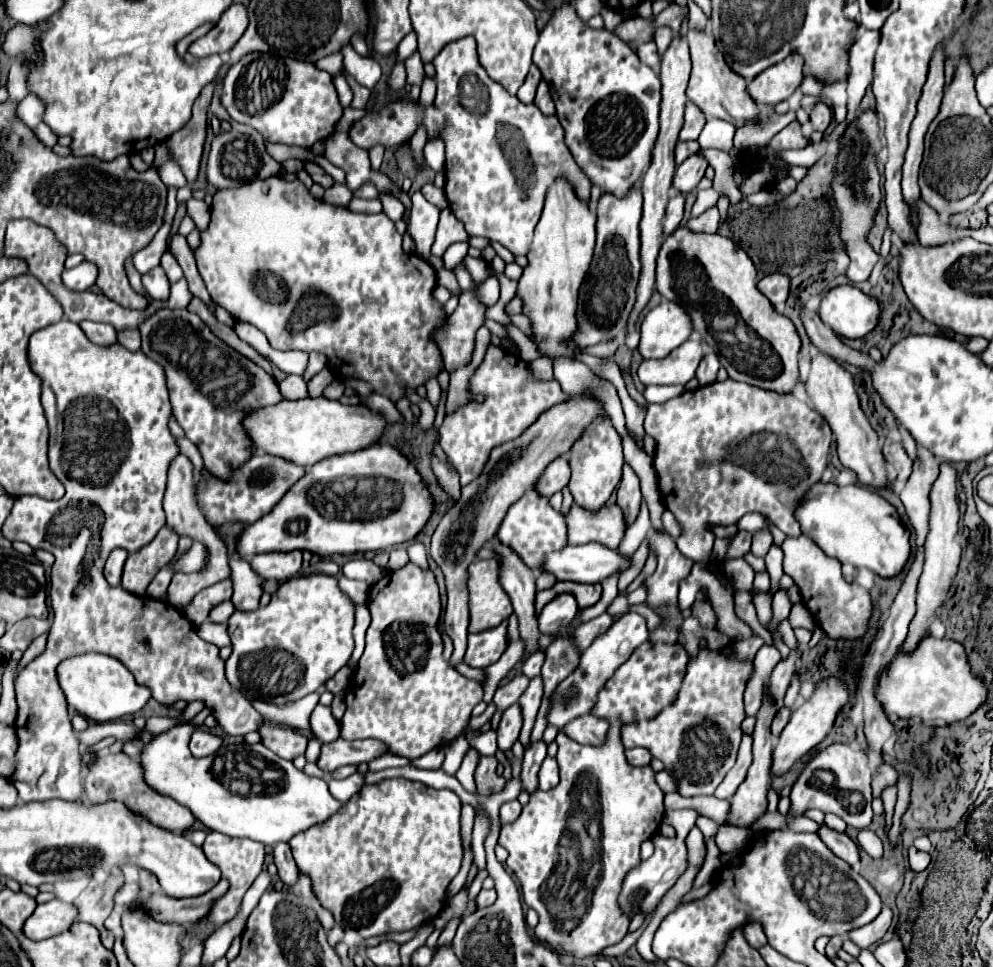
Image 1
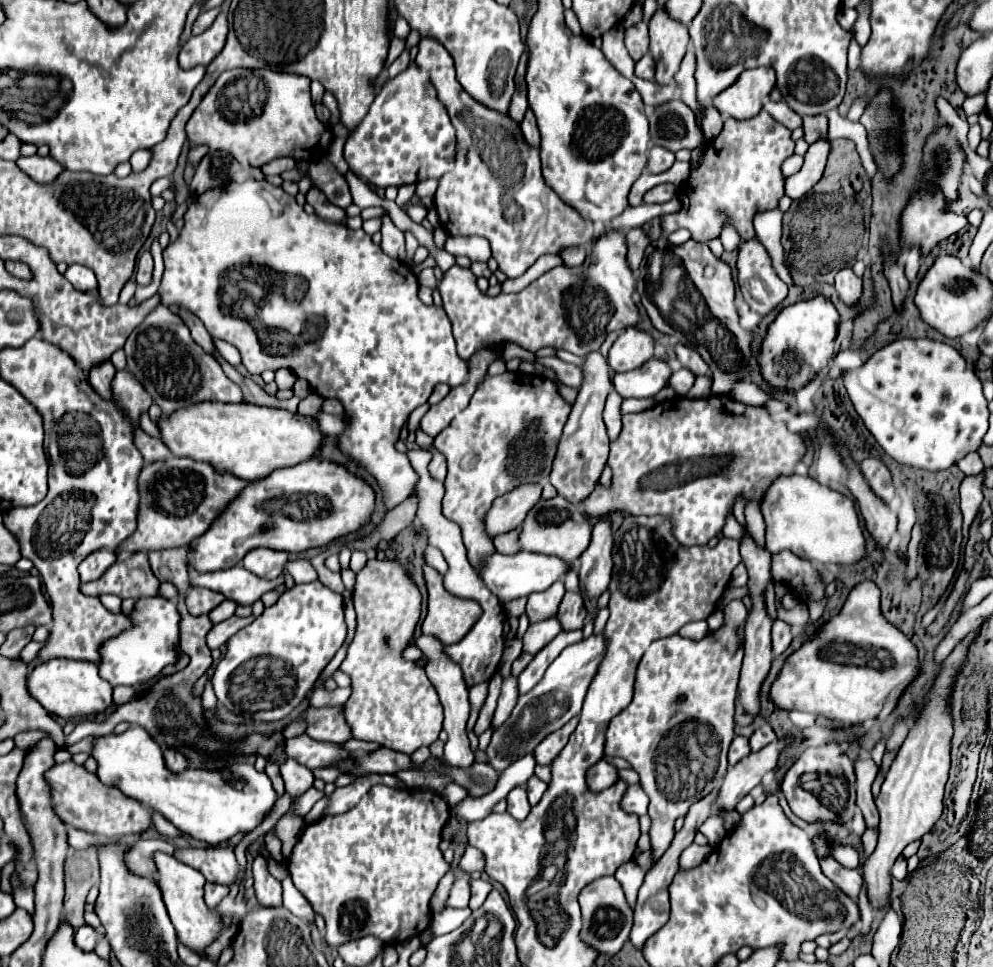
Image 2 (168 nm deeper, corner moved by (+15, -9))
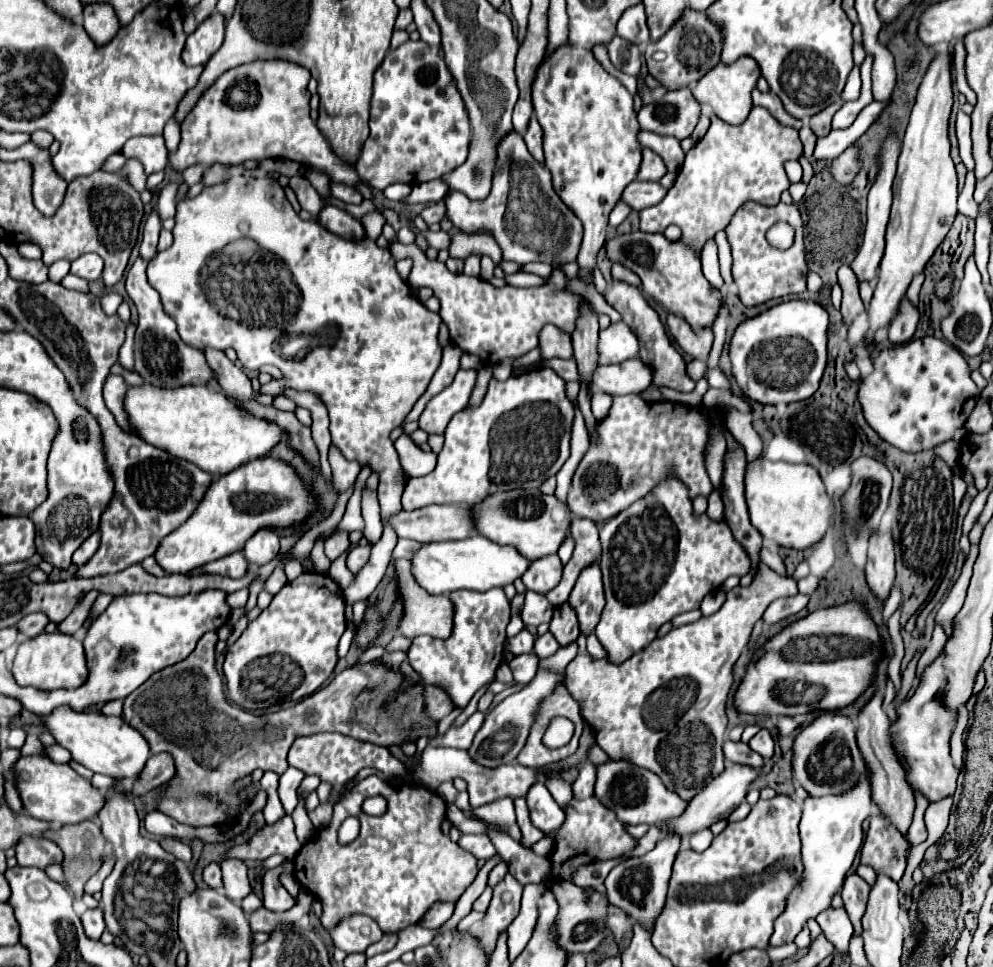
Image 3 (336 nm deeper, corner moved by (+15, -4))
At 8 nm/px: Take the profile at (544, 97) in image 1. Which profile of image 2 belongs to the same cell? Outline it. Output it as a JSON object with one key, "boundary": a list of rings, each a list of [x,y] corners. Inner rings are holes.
{"boundary":[[[527,109],[523,121],[521,121],[521,131],[525,141],[529,141],[529,145],[539,145],[539,129],[537,129],[537,121],[531,109]]]}

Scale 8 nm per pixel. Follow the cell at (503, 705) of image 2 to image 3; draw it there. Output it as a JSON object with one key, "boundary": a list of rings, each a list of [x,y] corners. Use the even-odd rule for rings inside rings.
{"boundary":[[[535,652],[529,654],[521,654],[517,658],[513,658],[509,662],[509,668],[513,672],[513,680],[517,684],[527,684],[533,680],[533,676],[537,674],[537,664],[539,664],[539,656]]]}

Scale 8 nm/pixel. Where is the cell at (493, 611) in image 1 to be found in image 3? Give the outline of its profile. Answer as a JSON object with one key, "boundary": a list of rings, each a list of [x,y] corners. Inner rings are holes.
{"boundary":[[[391,560],[391,566],[395,570],[395,582],[397,582],[397,590],[403,602],[403,616],[399,620],[399,634],[413,640],[417,636],[431,636],[431,638],[445,638],[449,636],[449,632],[453,630],[453,604],[449,604],[447,596],[433,596],[425,590],[421,590],[421,586],[413,580],[411,572],[409,572],[409,560]]]}

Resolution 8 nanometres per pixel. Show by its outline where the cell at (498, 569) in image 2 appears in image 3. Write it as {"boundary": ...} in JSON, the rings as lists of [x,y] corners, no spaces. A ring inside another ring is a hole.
{"boundary":[[[469,536],[465,540],[429,542],[423,544],[411,558],[411,574],[415,582],[429,594],[451,594],[455,590],[479,590],[485,592],[493,586],[513,584],[515,578],[525,574],[529,560],[525,560],[515,548],[493,544],[483,536]]]}

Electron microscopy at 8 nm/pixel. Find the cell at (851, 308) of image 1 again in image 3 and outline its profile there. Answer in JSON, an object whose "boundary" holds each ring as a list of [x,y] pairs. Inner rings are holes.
{"boundary":[[[811,300],[781,302],[765,310],[763,314],[745,318],[737,326],[729,344],[731,374],[735,382],[741,386],[743,396],[759,404],[791,404],[813,396],[813,392],[819,388],[819,380],[823,376],[827,362],[827,326],[829,326],[827,312],[817,302]]]}

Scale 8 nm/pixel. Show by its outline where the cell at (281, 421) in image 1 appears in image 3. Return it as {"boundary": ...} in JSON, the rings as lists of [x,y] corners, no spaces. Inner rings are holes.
{"boundary":[[[151,384],[129,386],[123,404],[129,426],[141,440],[169,452],[171,456],[193,462],[211,476],[231,472],[237,464],[247,460],[269,456],[273,446],[285,438],[281,428],[257,420],[223,392],[205,384],[187,384],[179,388],[155,388]]]}

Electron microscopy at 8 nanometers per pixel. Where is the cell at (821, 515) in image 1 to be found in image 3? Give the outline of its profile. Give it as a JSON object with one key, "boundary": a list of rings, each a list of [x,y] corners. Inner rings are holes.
{"boundary":[[[757,458],[745,468],[745,502],[749,508],[751,524],[767,540],[775,540],[787,548],[807,548],[829,530],[829,496],[821,482],[819,472],[809,464],[771,462]]]}

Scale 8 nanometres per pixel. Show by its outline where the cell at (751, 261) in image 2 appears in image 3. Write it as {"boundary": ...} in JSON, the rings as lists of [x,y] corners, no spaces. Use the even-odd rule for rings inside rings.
{"boundary":[[[745,202],[725,228],[727,242],[733,254],[733,278],[739,288],[739,298],[745,306],[757,306],[773,298],[783,298],[791,294],[801,294],[807,290],[807,258],[805,258],[805,242],[803,242],[803,222],[799,208],[795,204],[777,206],[761,206],[757,202]],[[785,220],[797,230],[797,242],[789,250],[777,250],[769,246],[765,240],[765,232],[777,222]]]}

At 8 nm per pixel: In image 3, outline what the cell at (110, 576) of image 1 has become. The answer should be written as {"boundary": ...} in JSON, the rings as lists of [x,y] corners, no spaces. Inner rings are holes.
{"boundary":[[[93,532],[85,544],[81,544],[75,554],[73,554],[73,564],[75,566],[81,566],[85,564],[85,560],[89,560],[89,556],[93,556],[93,552],[97,552],[97,544],[99,544],[99,532]]]}

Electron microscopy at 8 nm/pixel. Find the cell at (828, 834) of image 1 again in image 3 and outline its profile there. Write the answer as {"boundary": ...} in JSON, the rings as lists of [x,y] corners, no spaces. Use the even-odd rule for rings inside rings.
{"boundary":[[[851,874],[845,878],[845,884],[843,884],[843,906],[849,914],[849,920],[855,928],[853,936],[861,936],[863,928],[861,928],[861,918],[865,914],[865,908],[867,908],[867,898],[869,898],[869,884],[865,884],[865,880],[861,880],[857,874]]]}

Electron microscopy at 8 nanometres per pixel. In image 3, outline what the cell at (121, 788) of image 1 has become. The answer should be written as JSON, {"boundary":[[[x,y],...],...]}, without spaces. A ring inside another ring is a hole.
{"boundary":[[[21,756],[13,766],[13,776],[25,814],[45,822],[77,824],[97,816],[101,804],[105,804],[105,794],[93,788],[89,780],[81,778],[69,764],[55,764],[45,756]]]}

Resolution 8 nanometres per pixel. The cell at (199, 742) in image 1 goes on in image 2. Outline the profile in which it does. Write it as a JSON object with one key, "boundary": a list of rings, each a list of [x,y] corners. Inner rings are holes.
{"boundary":[[[173,747],[165,749],[165,763],[169,765],[169,769],[171,769],[173,773],[185,771],[185,769],[189,767],[189,761],[187,761],[187,757],[185,757],[185,755],[183,755],[179,749],[173,749]]]}

